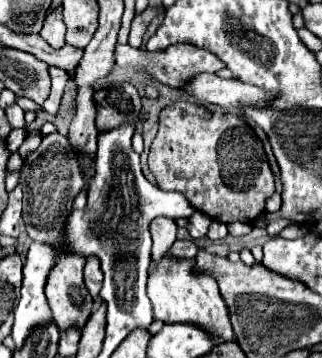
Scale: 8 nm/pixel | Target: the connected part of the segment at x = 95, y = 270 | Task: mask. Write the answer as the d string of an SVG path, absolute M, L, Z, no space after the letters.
M89 256L87 264L85 264L85 286L89 290L89 294L97 300L99 298L99 290L103 284L103 272L101 272L101 262L97 256Z

